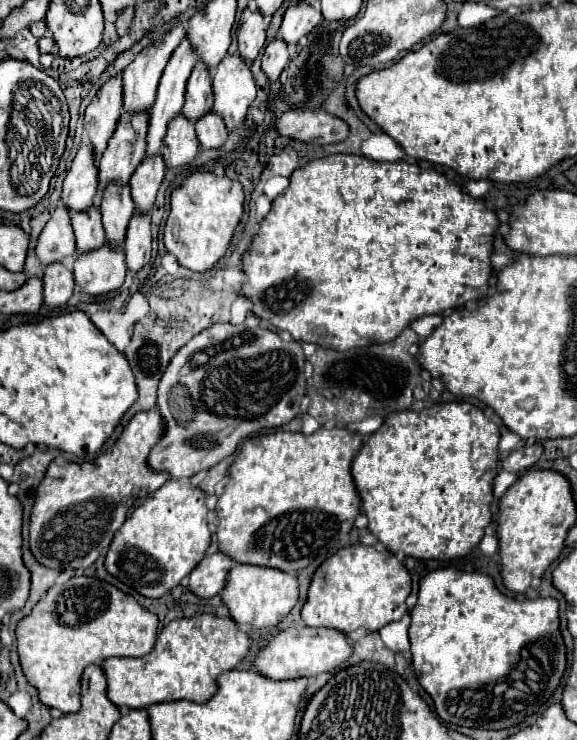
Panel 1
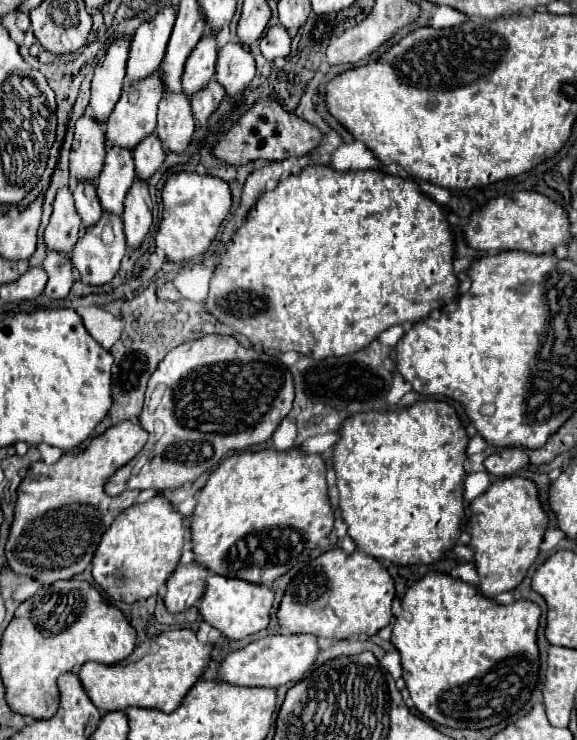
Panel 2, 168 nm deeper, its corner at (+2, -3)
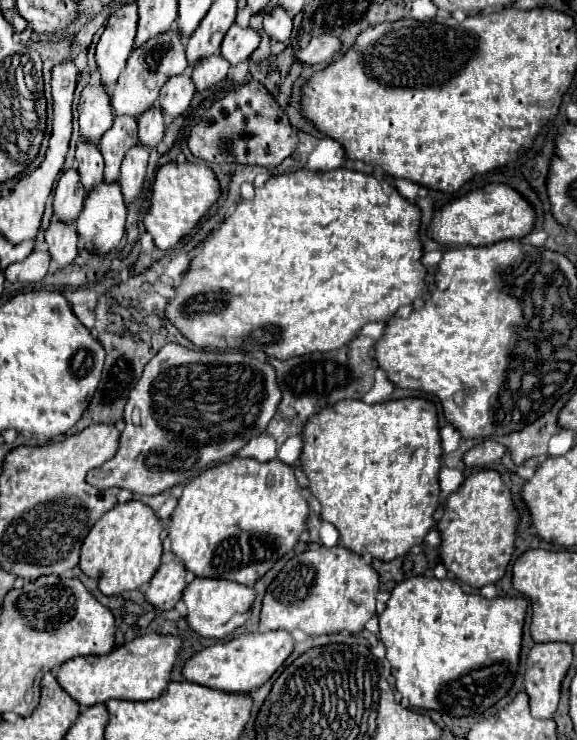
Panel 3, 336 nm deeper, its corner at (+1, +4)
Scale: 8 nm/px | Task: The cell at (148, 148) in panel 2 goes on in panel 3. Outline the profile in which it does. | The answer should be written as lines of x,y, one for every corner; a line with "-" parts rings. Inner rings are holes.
152,106
148,112
146,112
146,118
138,118
138,142
142,146
148,146
148,148
156,148
162,138
164,138
164,130
166,130
166,124
164,124
164,118
162,118
162,110
158,110
158,106

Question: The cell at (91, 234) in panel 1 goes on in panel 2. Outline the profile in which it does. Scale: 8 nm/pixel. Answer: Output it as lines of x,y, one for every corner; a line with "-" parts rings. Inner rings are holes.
77,181
77,185
73,187
73,197
75,197
77,211
83,219
83,225
91,227
93,223
97,223
101,217
101,205
97,201
95,183
93,181

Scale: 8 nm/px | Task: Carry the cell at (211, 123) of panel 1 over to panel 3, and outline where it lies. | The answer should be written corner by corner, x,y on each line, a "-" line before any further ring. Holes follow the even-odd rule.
214,54
210,58
204,58
202,64
196,64
192,68
192,82
196,86
198,92
222,82
228,74
230,64
226,60
222,60
220,54

